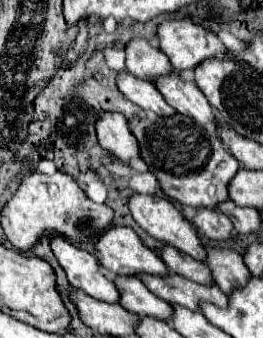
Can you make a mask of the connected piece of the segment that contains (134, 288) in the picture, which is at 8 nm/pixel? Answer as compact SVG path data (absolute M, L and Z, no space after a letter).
M113 278L121 294L121 306L139 316L153 316L165 322L173 320L173 306L157 298L139 278Z

